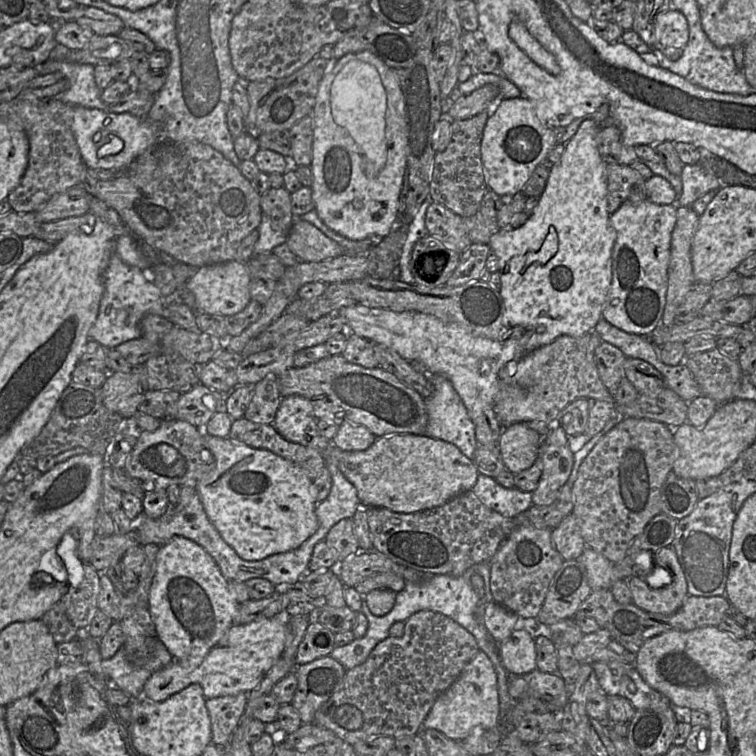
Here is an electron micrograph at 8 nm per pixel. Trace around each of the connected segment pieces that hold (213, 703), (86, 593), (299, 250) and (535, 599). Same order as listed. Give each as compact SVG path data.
M247 693L206 699L205 705L210 717L212 742L225 745L240 721L247 703Z
M83 563L84 577L78 586L68 584L68 592L61 597L58 604L63 605L63 610L79 630L87 630L96 612L98 611L98 595L100 593L100 576L90 563Z
M295 218L287 245L304 262L319 262L345 254L344 248L308 221Z
M533 526L515 528L490 561L490 588L493 602L522 619L537 618L555 573L564 559L551 539L551 529Z

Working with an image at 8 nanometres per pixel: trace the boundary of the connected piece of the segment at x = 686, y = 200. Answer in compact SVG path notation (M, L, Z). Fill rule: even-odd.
M685 164L680 175L682 192L677 198L678 206L691 206L704 194L717 191L722 184L718 178L707 172L701 165Z

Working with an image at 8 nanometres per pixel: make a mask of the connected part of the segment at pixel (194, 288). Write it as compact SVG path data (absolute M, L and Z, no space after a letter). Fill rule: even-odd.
M238 260L196 268L186 281L186 287L193 293L199 311L222 316L237 314L248 305L252 299L249 286L250 276L246 263Z

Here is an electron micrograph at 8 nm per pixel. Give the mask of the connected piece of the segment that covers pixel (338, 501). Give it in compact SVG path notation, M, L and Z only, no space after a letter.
M326 462L326 467L329 470L332 477L332 487L328 497L321 503L318 503L315 508L315 514L319 522L318 530L304 541L298 548L292 550L297 551L295 554L302 557L302 567L305 567L307 563L310 562L315 545L325 540L329 530L340 520L350 518L352 519L356 511L363 507L358 496L355 486L347 480L347 478L342 474L339 468L332 462Z

